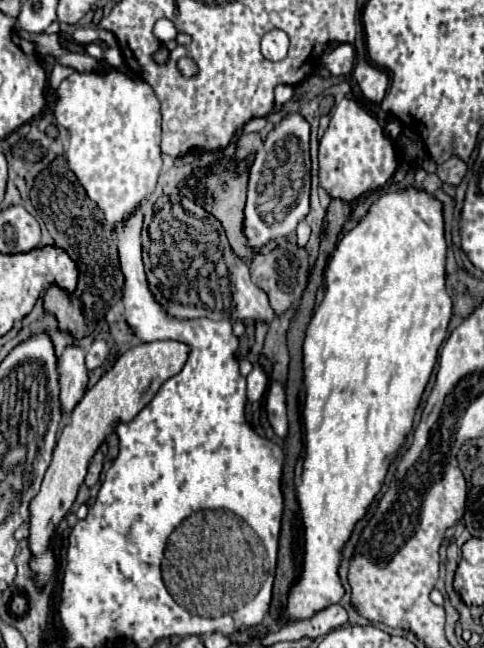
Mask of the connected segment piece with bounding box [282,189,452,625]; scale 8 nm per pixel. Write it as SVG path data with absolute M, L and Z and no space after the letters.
M406 189L382 195L370 207L368 215L360 219L358 227L340 239L326 267L326 293L304 337L306 455L302 483L296 487L304 525L304 561L300 575L288 591L282 615L286 625L312 617L338 603L346 593L338 573L342 549L350 541L356 523L366 517L370 503L380 493L388 467L414 425L414 413L452 317L452 301L444 289L444 263L442 205L424 191Z

